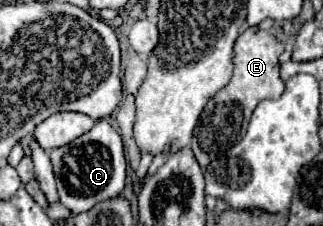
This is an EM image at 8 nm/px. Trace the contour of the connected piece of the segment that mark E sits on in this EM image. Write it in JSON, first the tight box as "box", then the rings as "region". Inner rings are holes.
{"box":[192,25,286,169],"region":[[[274,25],[268,31],[248,27],[238,35],[232,57],[234,63],[232,79],[204,107],[200,121],[196,125],[196,133],[192,137],[192,151],[202,169],[206,169],[208,163],[218,157],[218,153],[228,151],[228,147],[234,147],[244,137],[250,115],[260,101],[278,99],[284,93],[284,81],[280,79],[280,65],[278,65],[278,57],[282,55],[284,45],[286,35],[280,25]]]}

